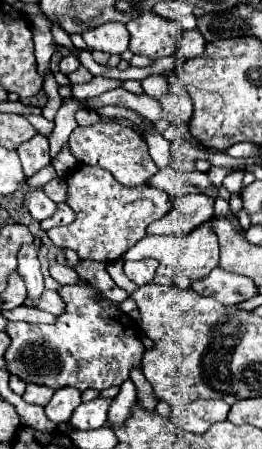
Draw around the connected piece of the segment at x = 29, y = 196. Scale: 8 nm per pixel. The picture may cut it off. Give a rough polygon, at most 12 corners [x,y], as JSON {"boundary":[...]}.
{"boundary":[[22,183],[30,215],[44,221],[54,215],[56,203],[42,189]]}

